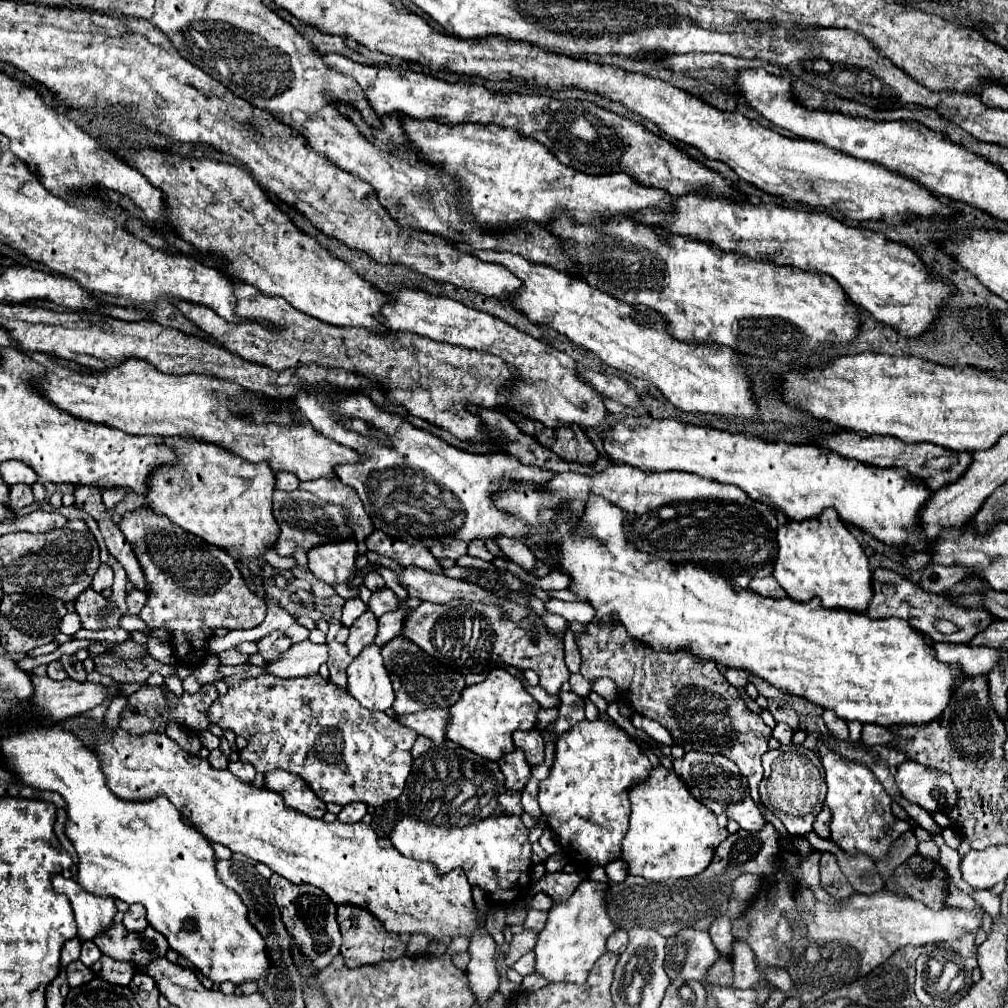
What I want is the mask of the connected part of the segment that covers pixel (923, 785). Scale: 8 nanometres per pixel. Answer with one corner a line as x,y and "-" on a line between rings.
903,762
897,768
895,782
909,802
919,804
927,812
943,812
957,804
959,792
953,786
945,790
945,774
919,762

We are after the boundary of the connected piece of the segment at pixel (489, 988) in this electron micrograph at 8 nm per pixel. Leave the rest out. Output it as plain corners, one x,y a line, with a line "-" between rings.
477,928
469,940
471,962
467,966
467,978
475,990
479,1002
487,1002
499,986
499,972
495,964
495,940
487,928

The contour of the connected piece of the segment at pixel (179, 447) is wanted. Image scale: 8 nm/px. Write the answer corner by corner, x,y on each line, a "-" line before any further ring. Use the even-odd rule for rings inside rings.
163,438
165,446
175,452
175,462
159,466
149,474
147,504
161,516
167,516
179,528
203,538
213,546
221,546
231,556
261,558
261,554
277,540
277,522
271,514
271,494
275,490
275,476
271,476
269,462
245,462
219,446
187,446
185,438

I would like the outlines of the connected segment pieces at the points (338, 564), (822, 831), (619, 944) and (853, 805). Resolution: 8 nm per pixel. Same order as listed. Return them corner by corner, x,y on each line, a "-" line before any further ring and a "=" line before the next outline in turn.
353,538
313,546
307,552
309,570
327,584
345,584
355,570
357,544
=
823,808
821,814
817,816
815,824
813,824
813,832
815,832
817,836
821,836
821,838
829,838
829,818
831,818
829,810
=
615,930
609,940
607,940
607,950
615,952
615,954
623,954
623,950
627,948
629,938
627,938
627,930
=
825,736
817,738
817,750
825,768
827,782
827,798
825,806
831,810
831,840
843,852
863,852
873,860
881,858
885,850
897,840
903,832
911,830
909,822
897,820
891,812
891,798
885,794
883,786
877,784
873,772
859,762
841,758
835,750
825,744

